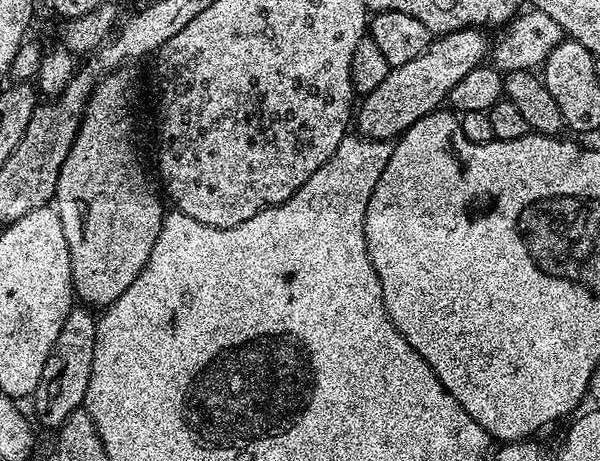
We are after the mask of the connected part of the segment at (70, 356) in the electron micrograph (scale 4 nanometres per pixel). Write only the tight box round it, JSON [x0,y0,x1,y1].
[34,306,97,429]

